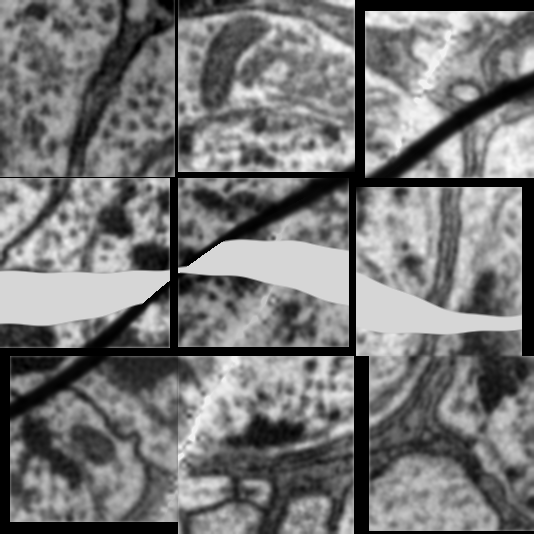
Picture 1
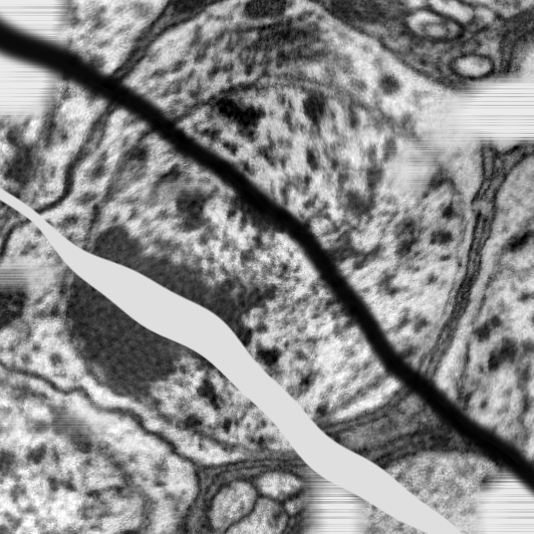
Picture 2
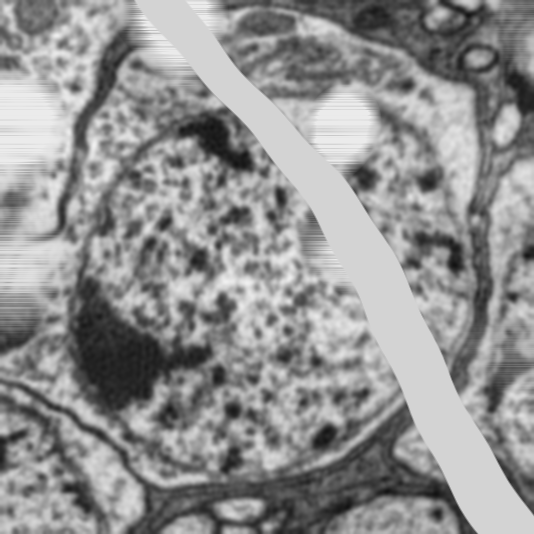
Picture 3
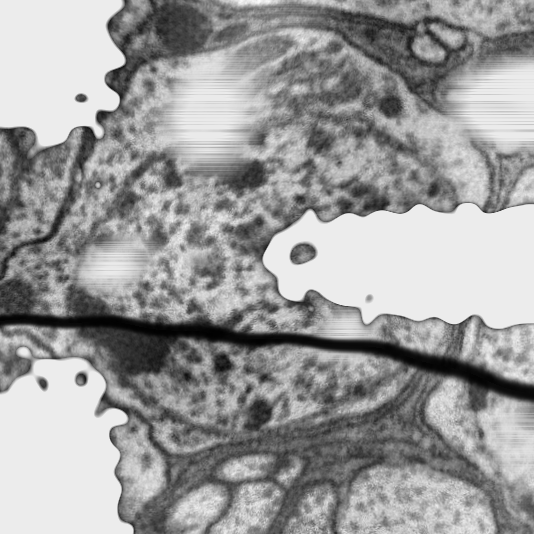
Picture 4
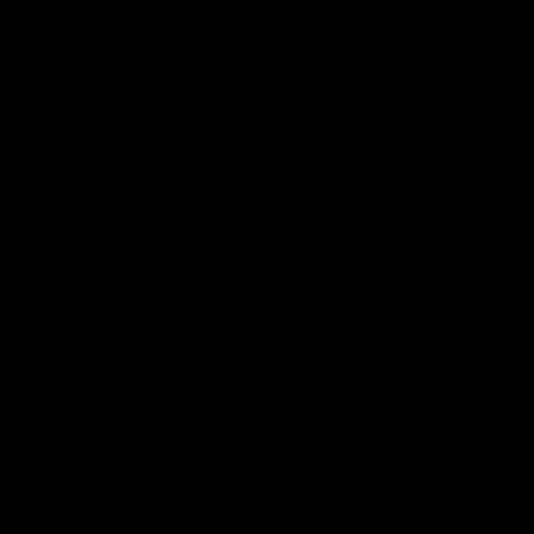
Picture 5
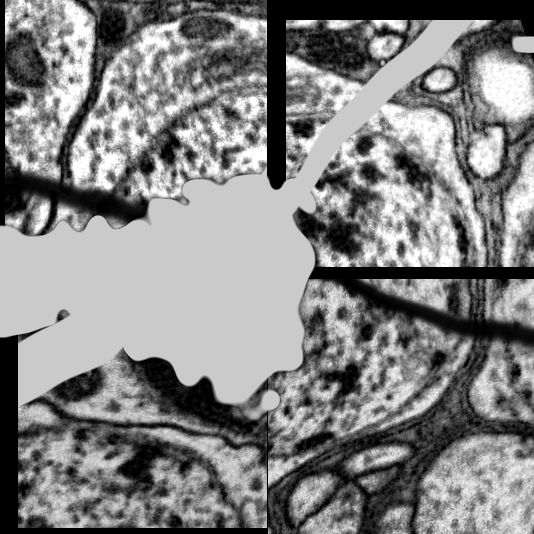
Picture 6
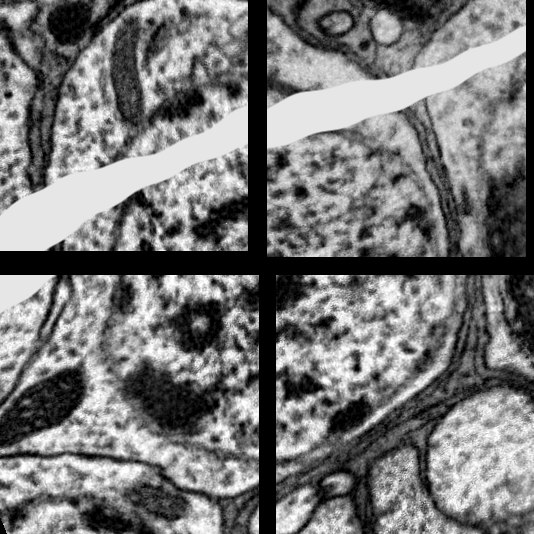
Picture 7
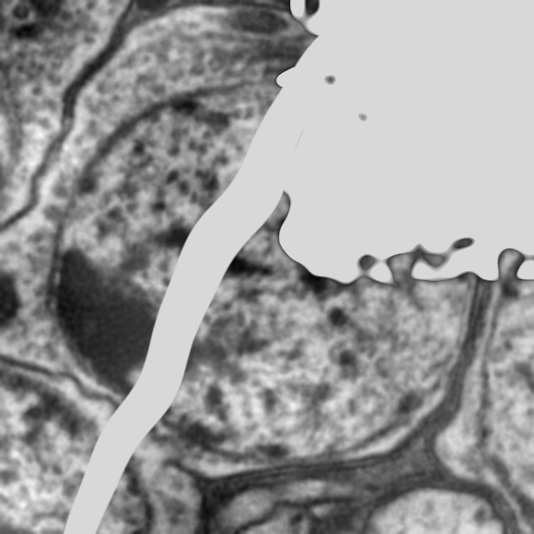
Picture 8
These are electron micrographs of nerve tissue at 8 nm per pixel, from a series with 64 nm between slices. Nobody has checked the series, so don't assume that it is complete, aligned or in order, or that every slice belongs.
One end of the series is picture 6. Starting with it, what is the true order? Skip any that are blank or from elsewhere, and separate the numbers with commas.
6, 8, 2, 3, 4, 1, 7

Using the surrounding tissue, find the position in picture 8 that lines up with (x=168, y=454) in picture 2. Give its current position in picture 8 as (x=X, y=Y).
(x=167, y=463)

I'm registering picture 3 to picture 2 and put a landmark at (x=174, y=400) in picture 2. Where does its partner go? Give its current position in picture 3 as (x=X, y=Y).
(x=143, y=419)

